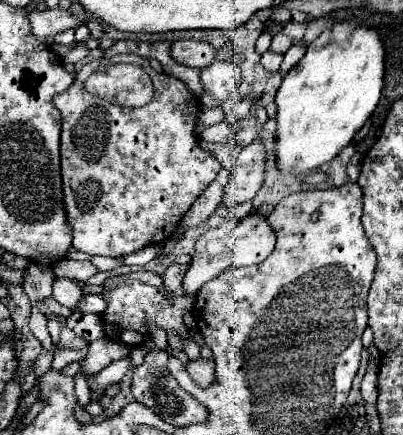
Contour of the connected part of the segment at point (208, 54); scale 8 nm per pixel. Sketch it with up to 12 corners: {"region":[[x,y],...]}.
{"region":[[175,41],[171,57],[179,65],[207,67],[215,59],[209,43]]}

